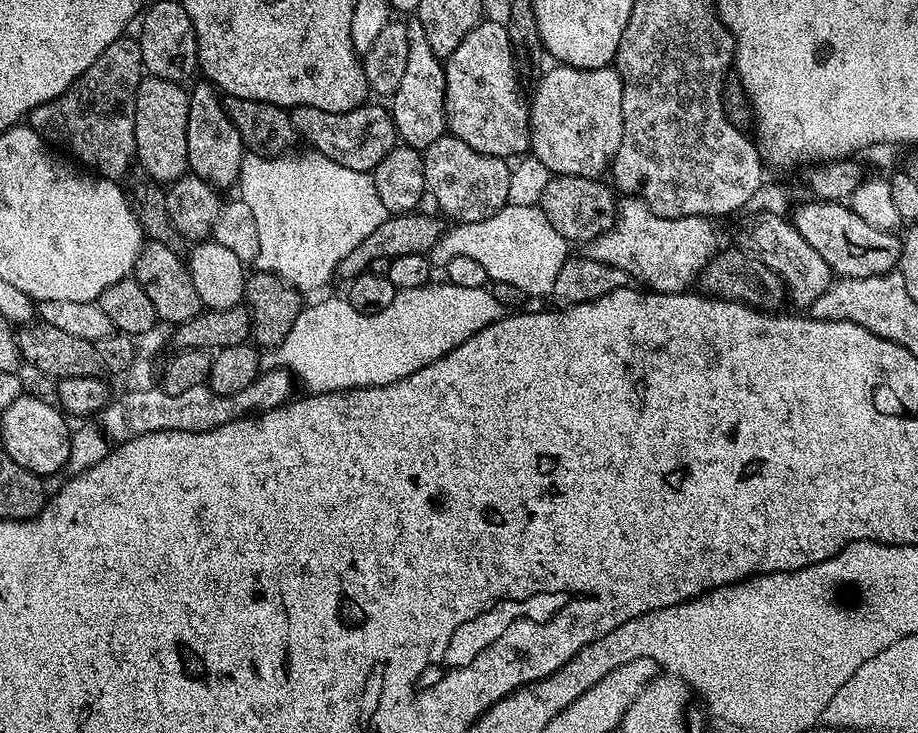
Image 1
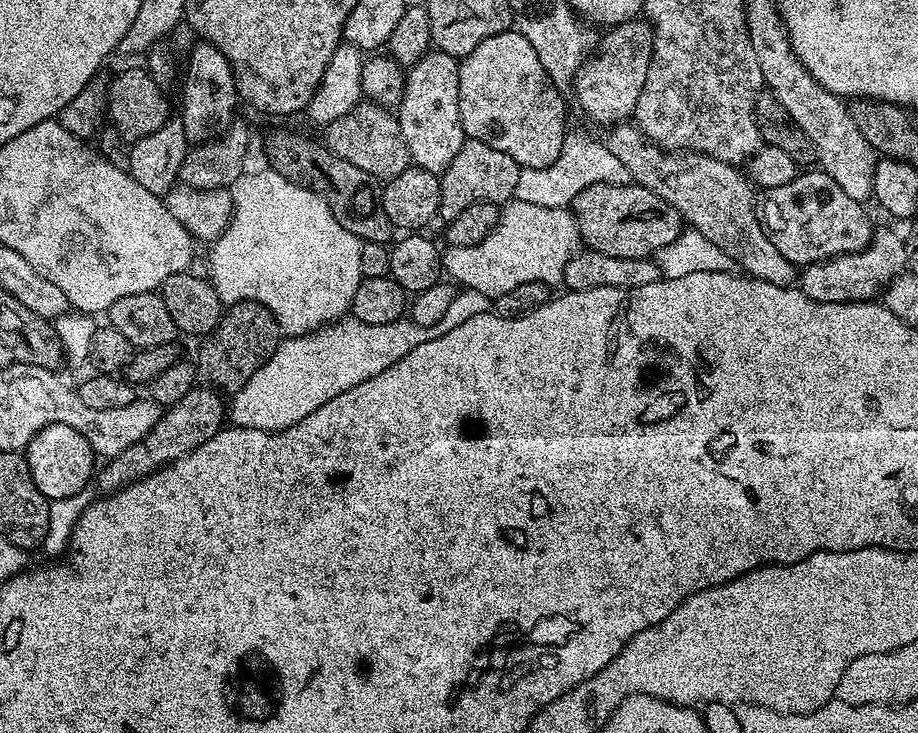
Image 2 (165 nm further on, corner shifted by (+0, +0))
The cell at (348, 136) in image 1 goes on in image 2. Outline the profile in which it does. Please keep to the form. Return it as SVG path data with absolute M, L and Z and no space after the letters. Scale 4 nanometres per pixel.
M361 102L350 114L342 114L342 118L327 124L323 129L323 143L338 154L338 158L346 158L346 162L358 166L358 170L366 170L366 174L376 180L387 182L398 178L398 174L412 164L412 156L408 152L406 138L402 138L399 119L388 112L391 111L385 105Z

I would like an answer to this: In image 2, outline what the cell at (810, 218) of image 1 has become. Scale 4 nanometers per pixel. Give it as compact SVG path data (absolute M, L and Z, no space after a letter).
M804 170L786 186L774 186L763 193L758 204L758 215L764 232L774 242L774 250L782 254L791 264L807 266L829 260L835 256L845 256L860 252L874 235L872 220L863 203L855 201L841 189L834 178L830 178L821 170Z

